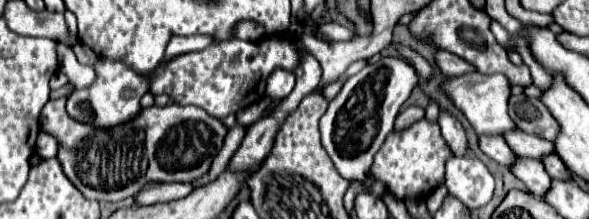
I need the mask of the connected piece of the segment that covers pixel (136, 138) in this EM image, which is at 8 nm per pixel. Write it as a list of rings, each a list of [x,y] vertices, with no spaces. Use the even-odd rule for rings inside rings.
[[[65,96],[59,100],[49,100],[41,110],[39,124],[43,132],[59,140],[57,160],[61,162],[65,176],[75,184],[75,188],[79,188],[79,192],[87,200],[97,200],[97,202],[119,202],[137,196],[143,188],[151,184],[191,182],[203,176],[209,170],[227,134],[227,128],[223,126],[221,120],[209,116],[205,110],[199,110],[195,106],[179,106],[179,104],[167,104],[163,108],[151,106],[151,108],[143,108],[135,118],[131,118],[131,122],[125,122],[123,126],[97,128],[97,126],[87,126],[85,122],[71,120],[65,110],[65,102],[67,102]]]

